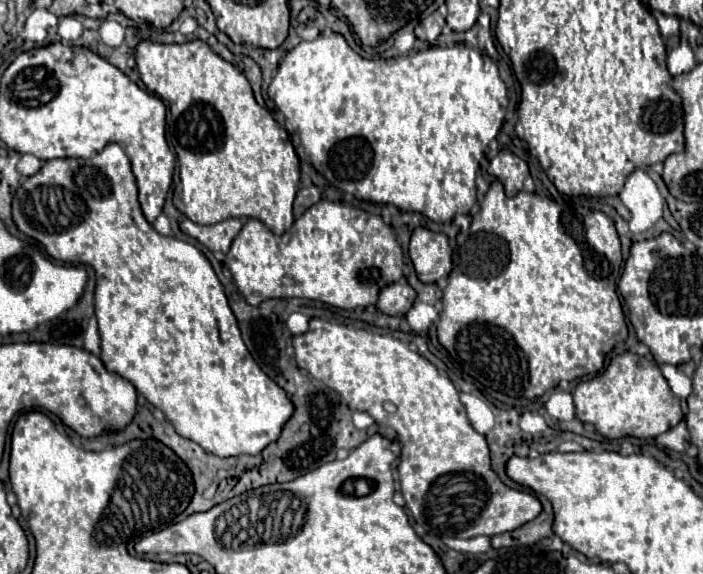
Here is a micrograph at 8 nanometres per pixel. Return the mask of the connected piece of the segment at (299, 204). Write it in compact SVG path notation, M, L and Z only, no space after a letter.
M311 185L301 188L301 190L297 192L297 198L295 198L295 204L293 204L293 214L295 214L295 218L299 218L309 206L317 203L320 199L321 190L317 186Z

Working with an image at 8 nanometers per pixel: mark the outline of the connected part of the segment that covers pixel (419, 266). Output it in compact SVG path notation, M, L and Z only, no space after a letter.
M415 228L409 244L409 256L419 280L425 284L435 284L451 272L451 246L445 234Z

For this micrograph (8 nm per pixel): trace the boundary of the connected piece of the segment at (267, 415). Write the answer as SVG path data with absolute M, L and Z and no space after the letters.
M107 144L99 154L95 154L93 158L87 158L87 160L85 158L47 160L37 174L23 180L23 188L15 190L13 202L11 202L11 212L13 212L13 222L17 224L17 228L23 234L27 234L29 238L43 244L43 248L47 250L47 254L51 258L61 260L61 262L73 262L73 264L89 264L95 270L95 276L99 282L97 284L99 288L95 288L95 316L97 316L99 336L101 336L101 356L99 358L103 360L103 364L109 372L115 372L121 378L129 380L137 388L137 392L141 392L147 398L149 404L153 404L155 408L165 412L167 420L175 426L177 434L197 442L207 454L215 454L215 456L257 454L267 444L277 440L283 424L293 414L291 400L285 396L285 392L277 384L273 384L273 380L269 376L265 376L265 372L261 372L257 362L251 358L249 350L245 356L245 344L241 340L237 320L229 308L223 286L221 286L219 278L215 276L209 260L203 256L203 252L185 240L177 240L175 236L157 234L155 228L145 220L141 206L137 202L137 184L135 184L135 176L131 172L131 162L119 144Z

